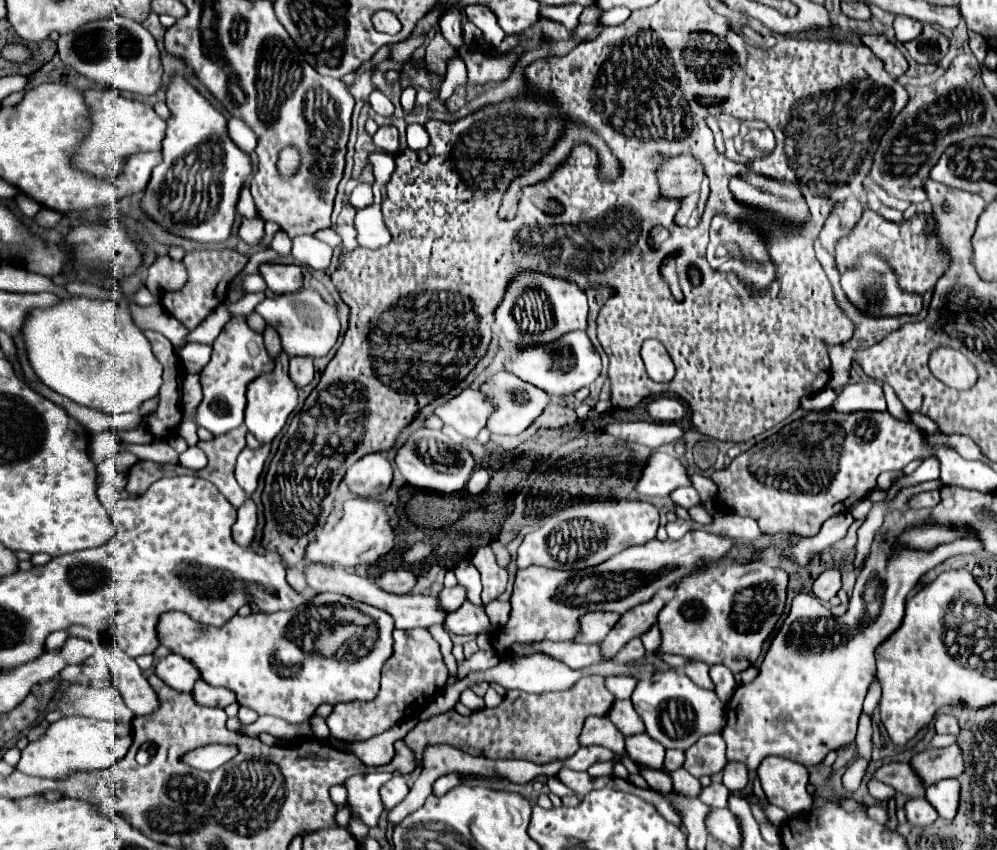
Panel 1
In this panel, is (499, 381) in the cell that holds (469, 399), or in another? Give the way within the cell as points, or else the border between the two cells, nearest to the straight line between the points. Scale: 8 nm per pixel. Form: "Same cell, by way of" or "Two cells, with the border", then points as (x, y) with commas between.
Two cells, with the border (478, 389), (493, 406), (493, 412), (485, 421), (484, 429)

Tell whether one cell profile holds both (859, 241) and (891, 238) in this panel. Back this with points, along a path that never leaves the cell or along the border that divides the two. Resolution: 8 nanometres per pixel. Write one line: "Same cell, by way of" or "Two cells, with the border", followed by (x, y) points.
Same cell, by way of (875, 239)

